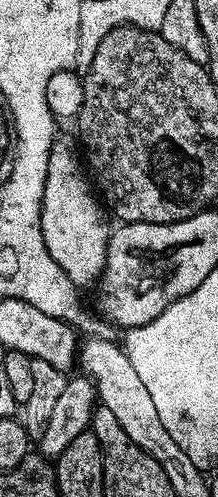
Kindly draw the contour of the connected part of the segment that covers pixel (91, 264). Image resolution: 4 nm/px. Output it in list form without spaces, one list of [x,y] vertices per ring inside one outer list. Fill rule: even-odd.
[[[59,137],[48,156],[42,201],[42,235],[52,260],[60,264],[74,287],[83,288],[93,287],[105,270],[112,226],[106,223],[107,211],[92,189],[76,146],[75,150],[68,139]]]

